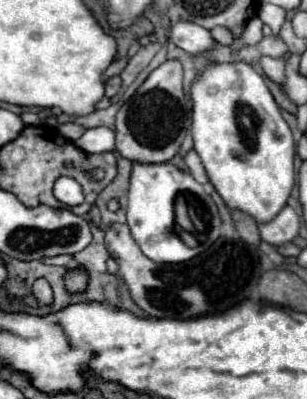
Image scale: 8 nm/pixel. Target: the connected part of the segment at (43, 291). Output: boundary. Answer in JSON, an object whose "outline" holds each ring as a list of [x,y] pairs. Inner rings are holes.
{"outline":[[[36,278],[34,280],[32,296],[38,300],[38,304],[44,304],[44,306],[52,306],[52,302],[54,302],[54,294],[52,294],[52,288],[50,288],[46,278]]]}

